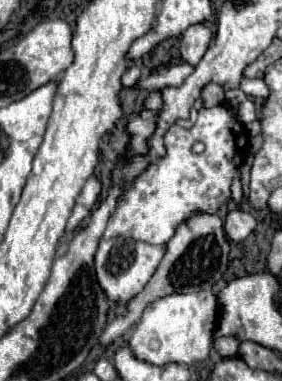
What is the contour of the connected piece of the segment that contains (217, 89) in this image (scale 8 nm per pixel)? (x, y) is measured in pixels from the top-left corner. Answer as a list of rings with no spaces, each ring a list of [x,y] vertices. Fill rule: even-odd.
[[[210,83],[202,91],[202,101],[224,101],[224,89],[216,83]]]

